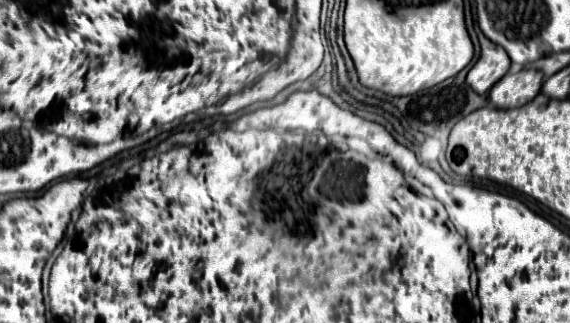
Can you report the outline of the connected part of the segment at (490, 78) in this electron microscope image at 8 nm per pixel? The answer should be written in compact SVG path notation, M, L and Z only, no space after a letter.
M484 34L478 36L480 38L480 58L478 62L472 66L472 70L466 76L466 82L472 86L472 90L476 90L478 94L488 94L488 90L502 78L508 74L510 70L510 58L506 54L506 50L494 42L490 42Z

